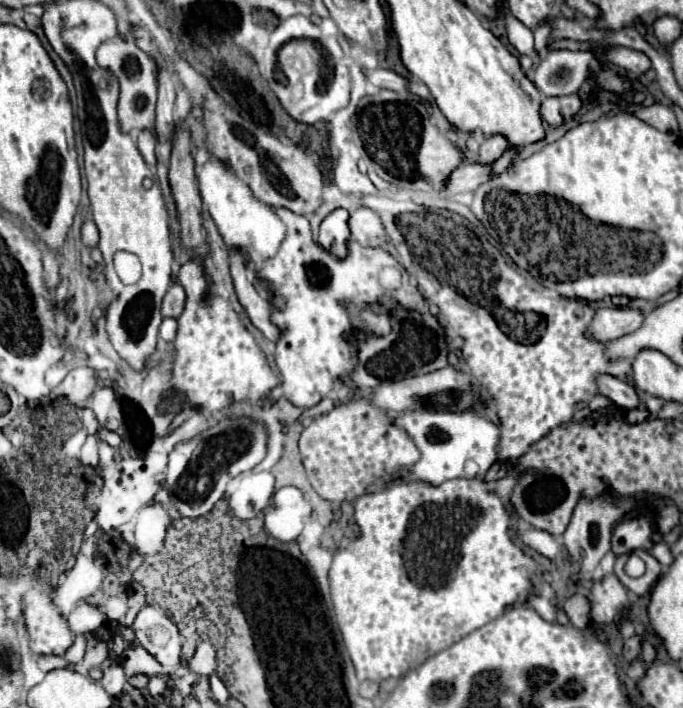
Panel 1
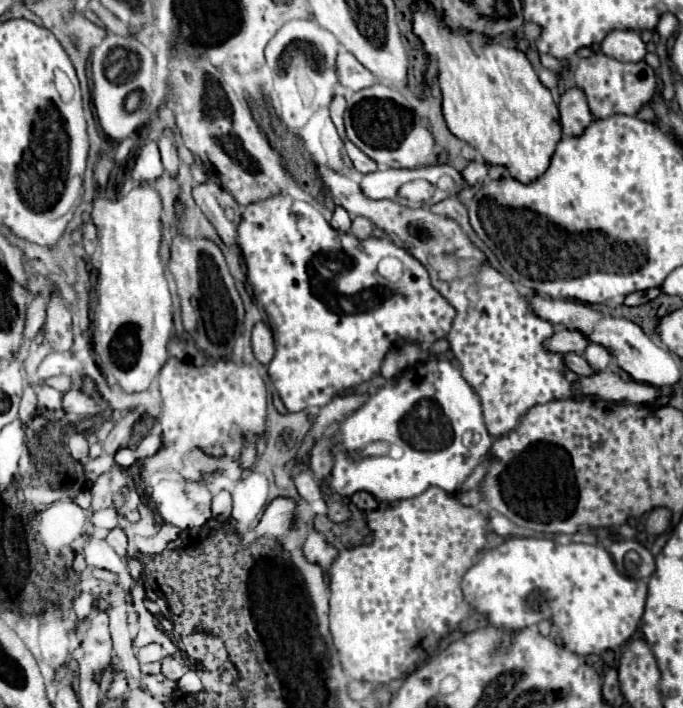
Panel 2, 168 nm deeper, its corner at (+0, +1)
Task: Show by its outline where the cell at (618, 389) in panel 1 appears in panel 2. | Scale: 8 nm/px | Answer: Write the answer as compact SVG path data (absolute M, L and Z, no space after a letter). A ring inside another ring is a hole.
M567 352L563 354L563 362L569 370L573 370L577 376L583 376L583 374L591 374L591 366L587 366L587 360L575 352Z

